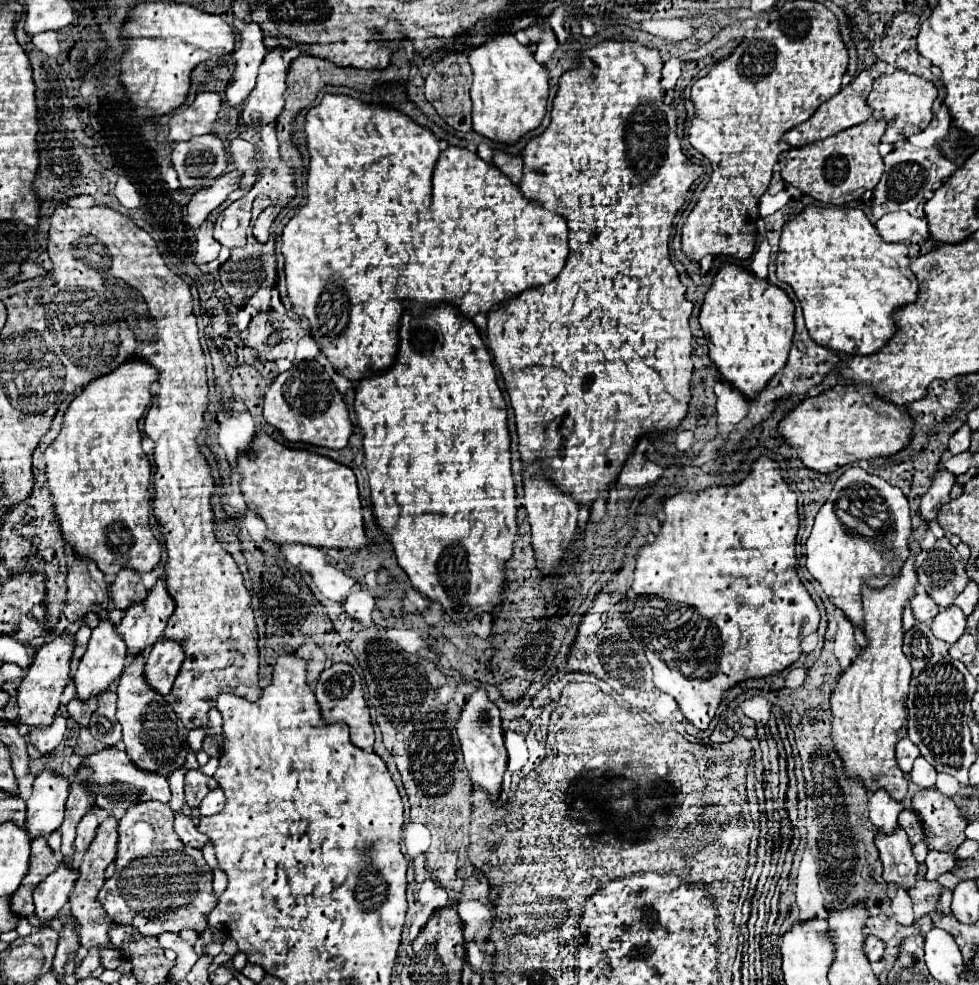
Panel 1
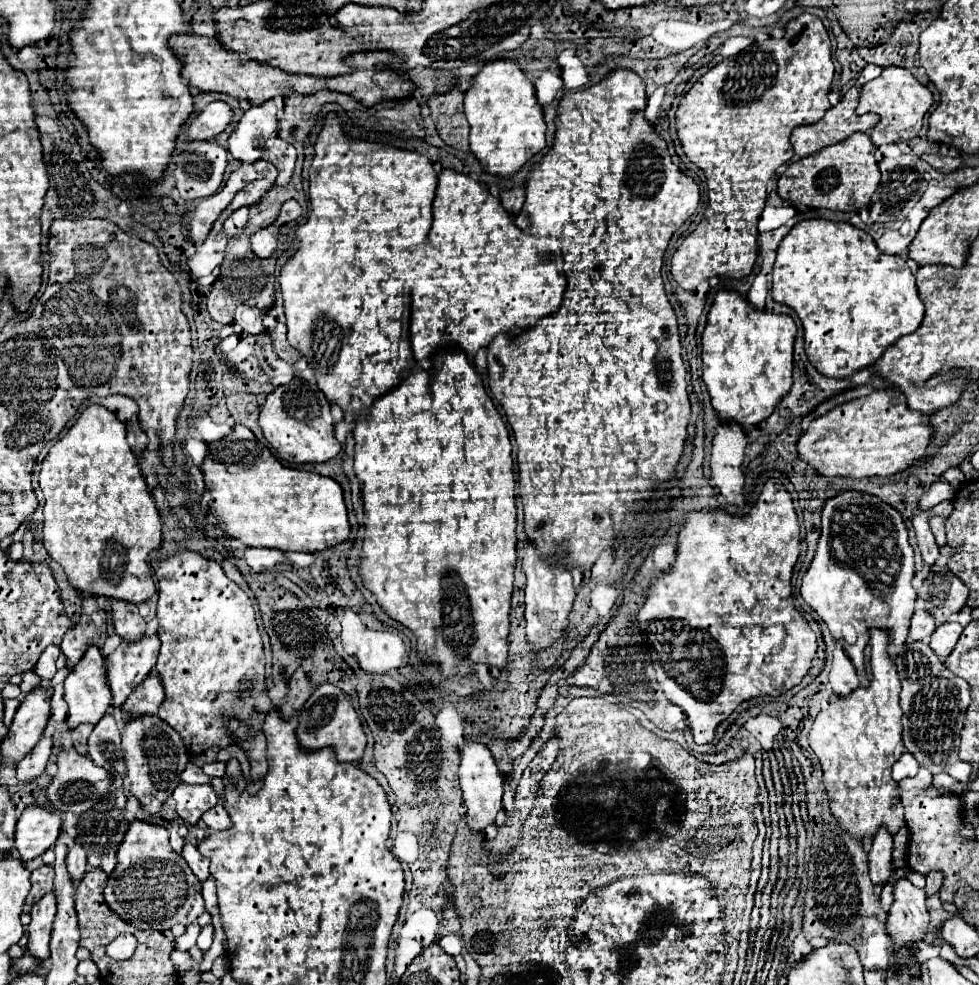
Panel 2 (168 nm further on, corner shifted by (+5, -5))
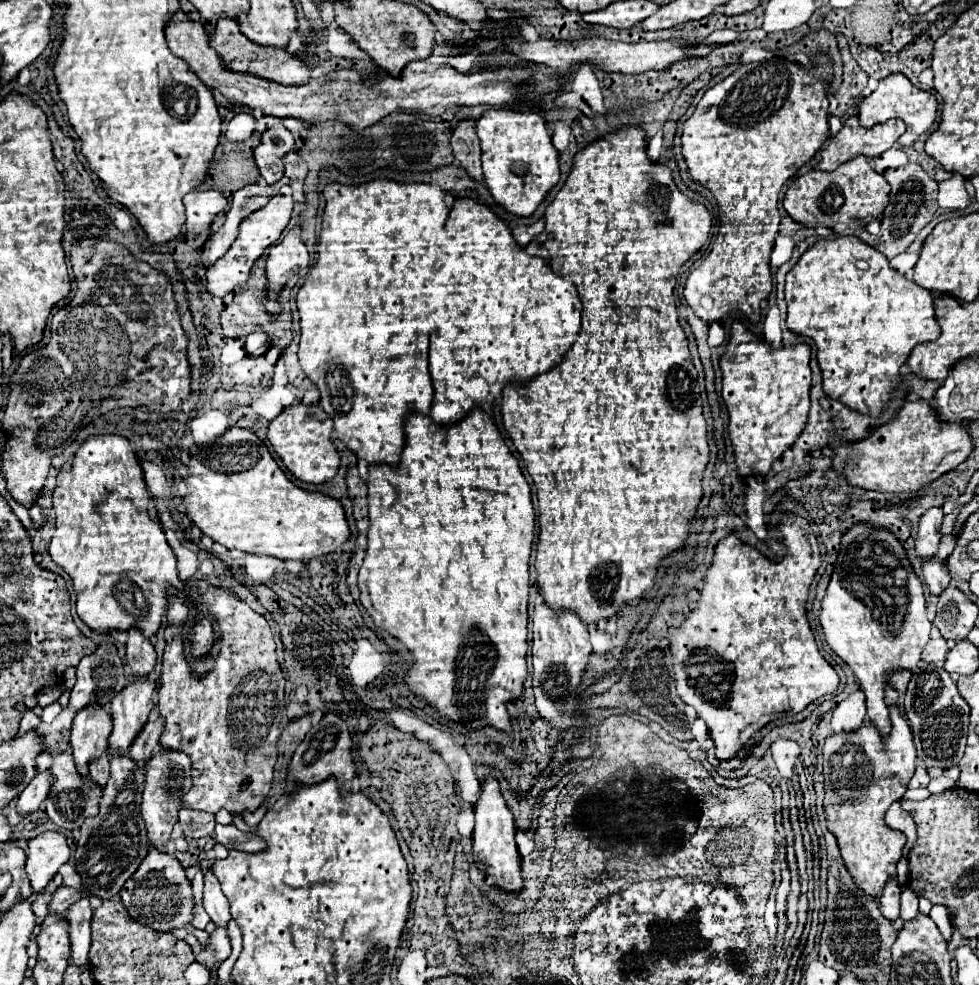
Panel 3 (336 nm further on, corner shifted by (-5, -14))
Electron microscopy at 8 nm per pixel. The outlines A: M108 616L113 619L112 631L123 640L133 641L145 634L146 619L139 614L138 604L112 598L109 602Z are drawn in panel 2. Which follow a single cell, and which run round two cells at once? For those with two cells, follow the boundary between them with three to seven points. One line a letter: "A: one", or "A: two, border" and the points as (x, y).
A: one

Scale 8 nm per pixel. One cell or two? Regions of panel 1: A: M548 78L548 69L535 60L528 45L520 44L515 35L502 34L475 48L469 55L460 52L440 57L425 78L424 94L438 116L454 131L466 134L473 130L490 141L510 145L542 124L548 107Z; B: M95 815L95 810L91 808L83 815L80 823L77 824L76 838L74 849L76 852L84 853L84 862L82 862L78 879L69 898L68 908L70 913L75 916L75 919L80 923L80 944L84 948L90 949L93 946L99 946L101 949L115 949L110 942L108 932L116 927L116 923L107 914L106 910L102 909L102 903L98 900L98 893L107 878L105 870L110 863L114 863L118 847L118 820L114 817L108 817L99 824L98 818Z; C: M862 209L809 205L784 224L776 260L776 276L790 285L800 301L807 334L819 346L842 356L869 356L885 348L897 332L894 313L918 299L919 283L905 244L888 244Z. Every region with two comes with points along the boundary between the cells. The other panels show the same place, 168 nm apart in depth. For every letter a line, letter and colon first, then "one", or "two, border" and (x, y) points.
A: two, border (469, 55), (468, 63), (472, 75), (469, 96), (472, 102), (471, 117), (473, 129)
B: two, border (99, 824), (93, 838), (85, 852)
C: one

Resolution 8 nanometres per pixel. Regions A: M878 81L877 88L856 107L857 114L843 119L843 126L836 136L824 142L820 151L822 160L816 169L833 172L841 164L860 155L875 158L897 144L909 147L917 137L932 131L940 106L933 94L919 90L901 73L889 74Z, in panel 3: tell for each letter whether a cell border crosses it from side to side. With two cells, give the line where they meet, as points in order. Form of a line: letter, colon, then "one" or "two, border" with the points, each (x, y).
A: two, border (856, 114), (858, 121), (868, 128), (898, 117), (905, 124), (905, 130), (897, 143)

